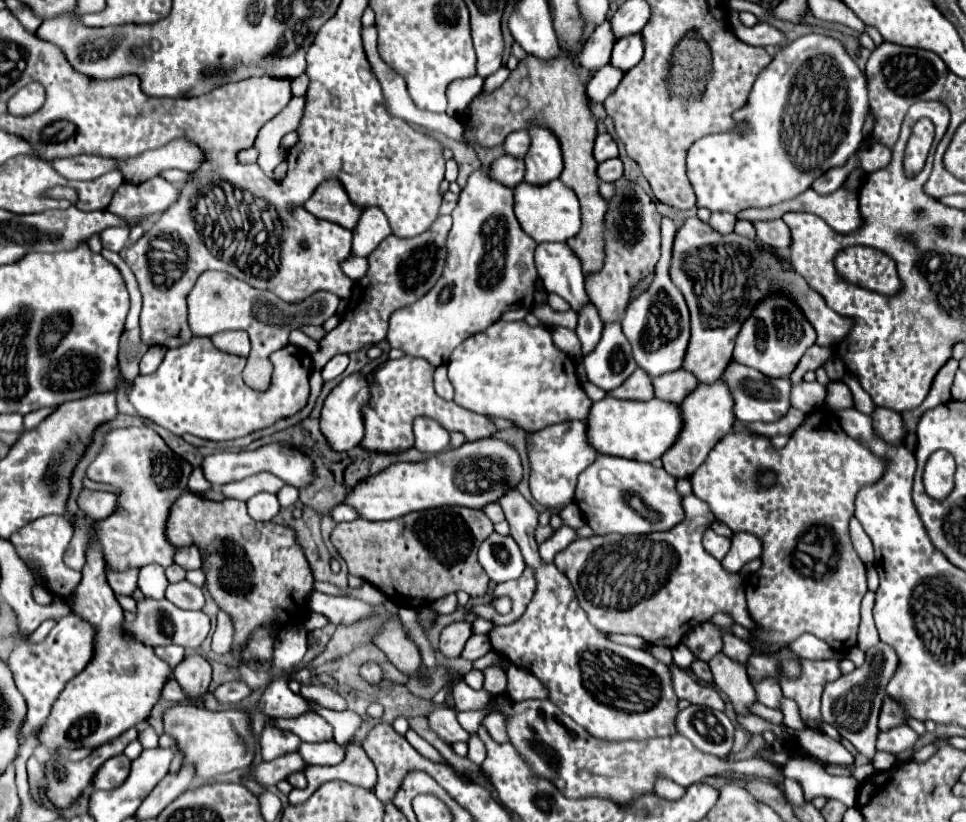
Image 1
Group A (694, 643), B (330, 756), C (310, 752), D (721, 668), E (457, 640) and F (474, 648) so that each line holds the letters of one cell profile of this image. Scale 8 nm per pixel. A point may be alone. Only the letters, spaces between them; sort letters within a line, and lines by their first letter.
A
B C
D
E
F

